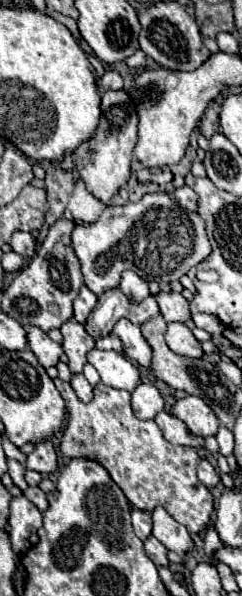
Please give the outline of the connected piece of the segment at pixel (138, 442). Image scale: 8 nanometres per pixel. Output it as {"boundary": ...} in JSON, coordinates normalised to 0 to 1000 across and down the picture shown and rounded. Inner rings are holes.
{"boundary":[[[227,636],[227,649],[252,659],[252,666],[269,673],[269,686],[277,686],[277,713],[269,713],[260,737],[252,737],[252,760],[269,767],[285,767],[285,770],[376,767],[376,770],[409,773],[450,790],[459,804],[508,820],[508,827],[525,831],[533,844],[558,854],[624,857],[624,854],[640,854],[640,847],[674,847],[740,878],[773,881],[789,898],[831,894],[864,884],[872,864],[880,864],[880,834],[872,834],[864,820],[814,804],[814,780],[831,770],[798,750],[748,750],[748,747],[698,743],[674,733],[674,727],[640,706],[574,706],[541,690],[541,659],[533,656],[467,653],[467,649],[409,643],[393,649],[384,673],[335,676],[277,639]]]}

